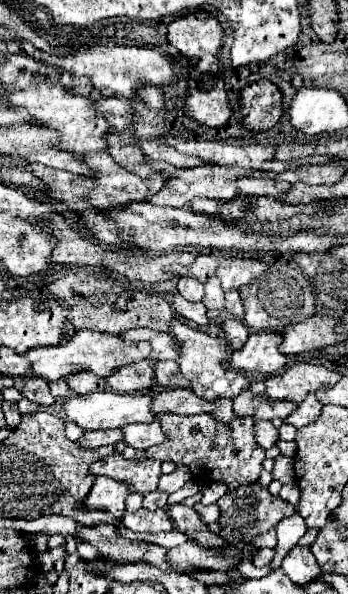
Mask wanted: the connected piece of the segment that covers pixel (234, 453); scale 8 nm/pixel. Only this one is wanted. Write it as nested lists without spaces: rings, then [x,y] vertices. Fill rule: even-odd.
[[[166,412],[160,418],[162,430],[166,432],[166,442],[148,448],[146,452],[138,452],[136,448],[124,450],[126,458],[156,458],[156,460],[172,460],[176,466],[186,466],[192,472],[192,478],[200,484],[208,482],[224,482],[230,490],[240,484],[250,484],[260,478],[264,448],[254,442],[252,434],[252,418],[234,418],[230,424],[222,424],[212,418],[212,414],[196,414],[196,416],[178,416]],[[214,428],[218,428],[214,432]]]

